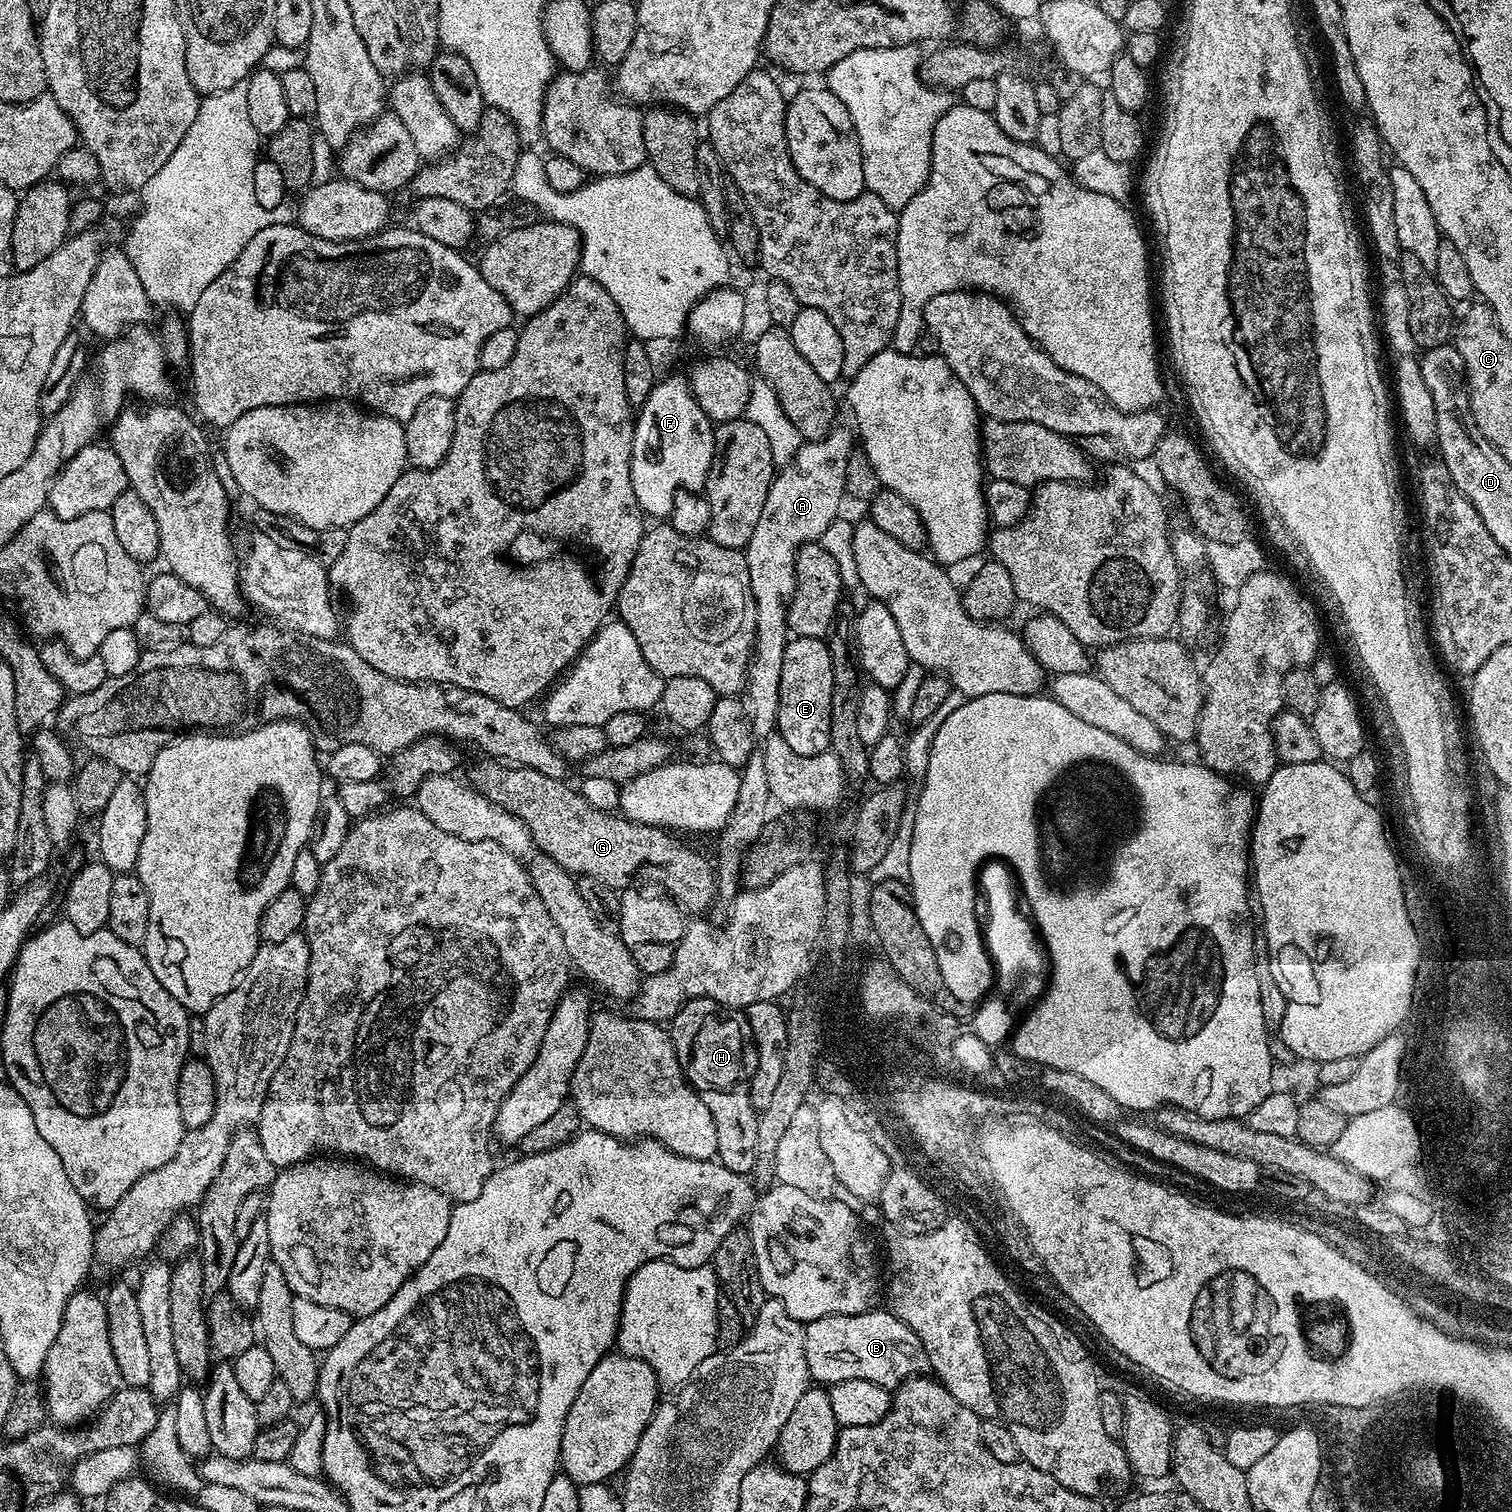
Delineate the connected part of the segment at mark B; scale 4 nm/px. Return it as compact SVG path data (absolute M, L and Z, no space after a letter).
M873 1310L854 1314L853 1316L823 1316L804 1324L804 1341L806 1342L806 1366L808 1375L817 1385L831 1386L846 1382L850 1378L862 1378L878 1386L895 1390L909 1376L924 1374L929 1371L928 1359L922 1342L890 1310Z

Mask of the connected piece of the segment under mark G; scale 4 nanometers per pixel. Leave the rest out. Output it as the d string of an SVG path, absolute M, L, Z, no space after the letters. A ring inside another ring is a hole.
M484 758L481 761L481 764L476 764L472 768L472 777L470 777L472 787L482 793L490 802L502 806L510 814L518 817L530 830L533 845L543 855L558 862L558 866L562 866L573 876L598 878L598 882L620 890L628 884L627 880L635 872L648 868L649 878L664 884L663 891L685 913L704 914L700 912L706 911L711 906L712 899L714 901L717 899L718 889L713 861L707 860L706 857L687 848L686 845L679 844L676 841L679 839L671 831L639 824L628 820L623 814L598 810L594 806L590 806L590 802L586 802L583 794L573 785L571 788L564 780L555 780L546 774L538 774L538 770L513 766L491 758Z

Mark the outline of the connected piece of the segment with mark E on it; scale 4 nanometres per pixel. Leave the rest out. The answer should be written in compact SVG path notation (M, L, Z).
M798 636L789 639L782 654L782 672L778 686L778 714L775 731L794 754L817 756L829 751L831 690L834 671L831 650L821 638Z

